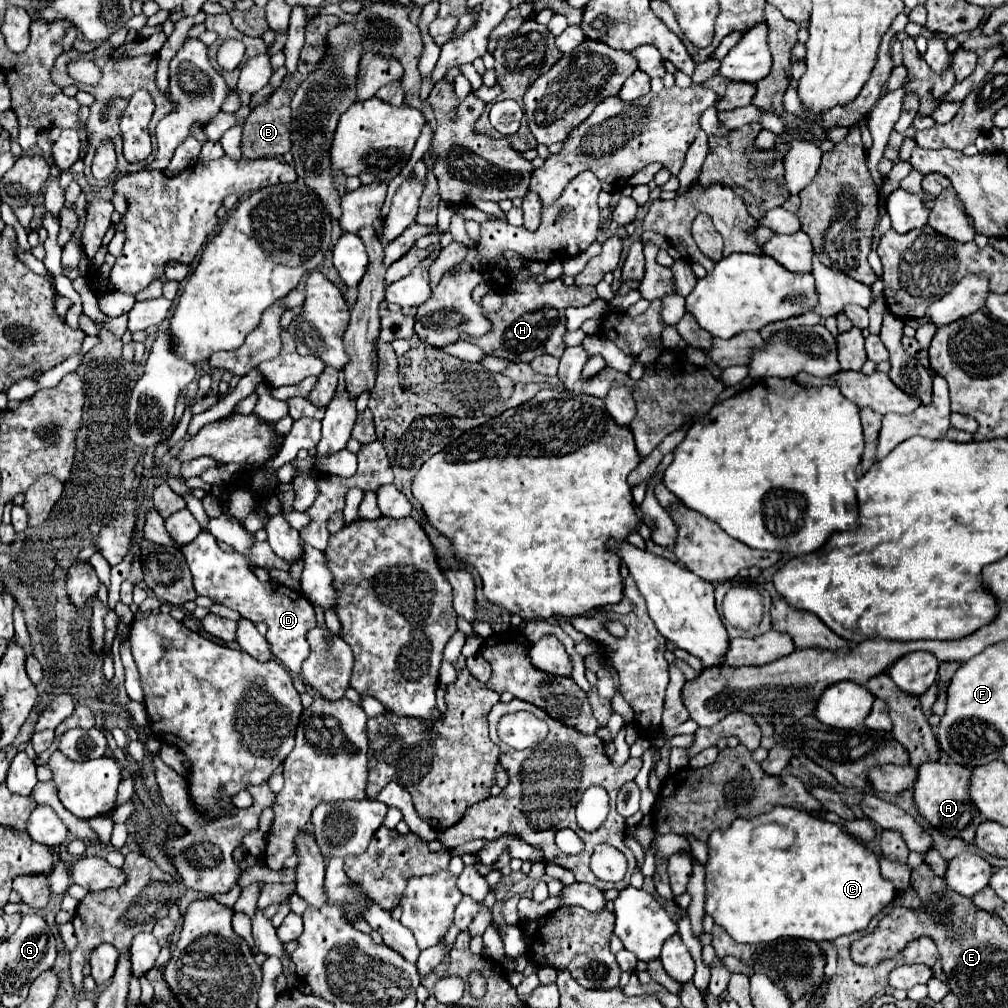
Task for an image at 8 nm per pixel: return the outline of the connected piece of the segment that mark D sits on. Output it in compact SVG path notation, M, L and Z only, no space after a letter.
M200 533L194 539L194 543L190 543L188 547L182 547L182 553L186 557L190 571L192 571L196 593L208 595L216 603L238 611L244 619L264 621L268 625L266 639L270 643L272 653L292 675L300 675L302 663L310 651L308 641L306 641L306 633L312 627L316 627L314 609L308 603L308 599L304 599L304 595L300 595L298 591L292 591L284 585L282 585L282 593L278 593L274 582L261 583L258 581L256 575L252 573L248 561L244 559L244 555L240 555L236 551L224 553L216 545L216 539L210 533Z

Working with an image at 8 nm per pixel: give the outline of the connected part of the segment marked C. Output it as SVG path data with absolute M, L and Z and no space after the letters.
M774 807L770 813L764 813L756 819L736 819L730 829L726 831L714 831L708 839L710 845L710 861L706 865L706 913L714 917L716 925L722 925L730 937L738 943L768 943L782 937L796 937L796 939L812 939L814 943L820 941L834 941L840 935L850 935L854 931L862 931L868 927L874 915L878 915L892 899L894 899L894 885L892 881L884 879L880 873L878 857L862 843L858 843L850 833L846 833L842 827L810 815L806 811L798 811L792 807Z

